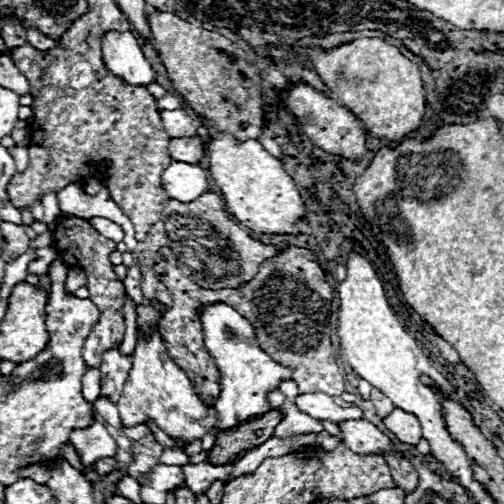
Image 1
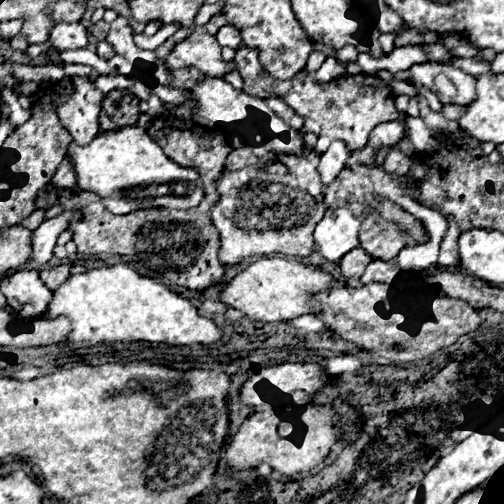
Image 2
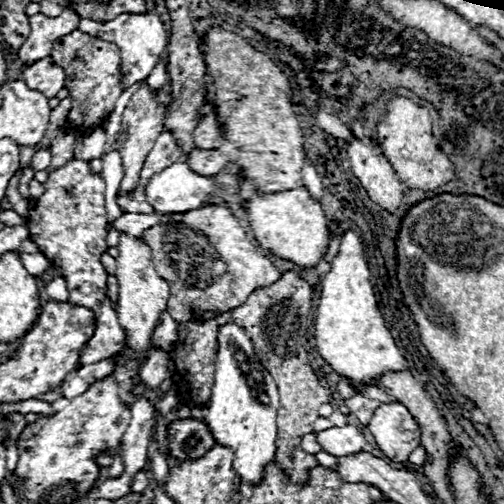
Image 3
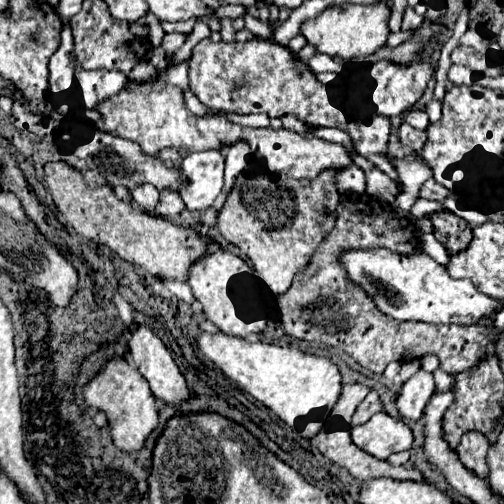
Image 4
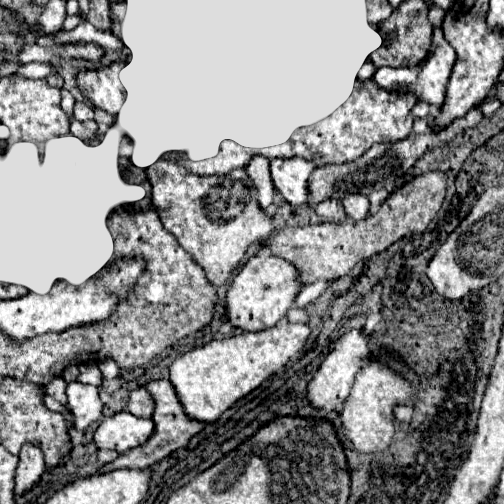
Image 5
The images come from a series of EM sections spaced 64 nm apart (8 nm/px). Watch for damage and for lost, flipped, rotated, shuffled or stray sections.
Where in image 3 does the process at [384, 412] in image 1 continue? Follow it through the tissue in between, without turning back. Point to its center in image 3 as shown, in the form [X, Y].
[362, 406]

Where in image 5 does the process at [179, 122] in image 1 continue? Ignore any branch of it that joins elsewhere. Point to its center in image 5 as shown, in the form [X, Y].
[356, 206]

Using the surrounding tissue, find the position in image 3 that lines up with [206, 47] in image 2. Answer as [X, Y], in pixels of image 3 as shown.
[91, 396]

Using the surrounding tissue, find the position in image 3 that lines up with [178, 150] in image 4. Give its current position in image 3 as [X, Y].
[153, 162]

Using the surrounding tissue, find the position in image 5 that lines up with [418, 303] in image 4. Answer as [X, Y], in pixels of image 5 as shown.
[86, 306]

